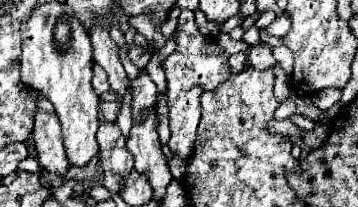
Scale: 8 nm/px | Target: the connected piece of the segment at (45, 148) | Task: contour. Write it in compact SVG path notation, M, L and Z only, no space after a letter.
M37 96L37 110L35 110L35 128L33 128L33 144L37 152L37 160L41 168L51 174L65 174L69 162L65 158L63 140L61 140L61 126L55 116L53 104L43 96Z

